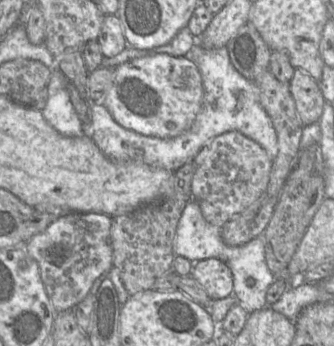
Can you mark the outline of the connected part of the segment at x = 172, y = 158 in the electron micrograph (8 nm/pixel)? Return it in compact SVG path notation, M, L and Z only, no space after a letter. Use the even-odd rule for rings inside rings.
M196 41L189 57L197 65L204 87L202 107L192 126L173 138L144 136L119 125L104 105L88 98L91 108L88 134L101 152L116 162L139 162L175 172L192 162L213 138L235 130L257 142L274 161L278 155L278 138L270 117L260 103L260 90L254 82L247 80L233 67L226 46L205 49Z

